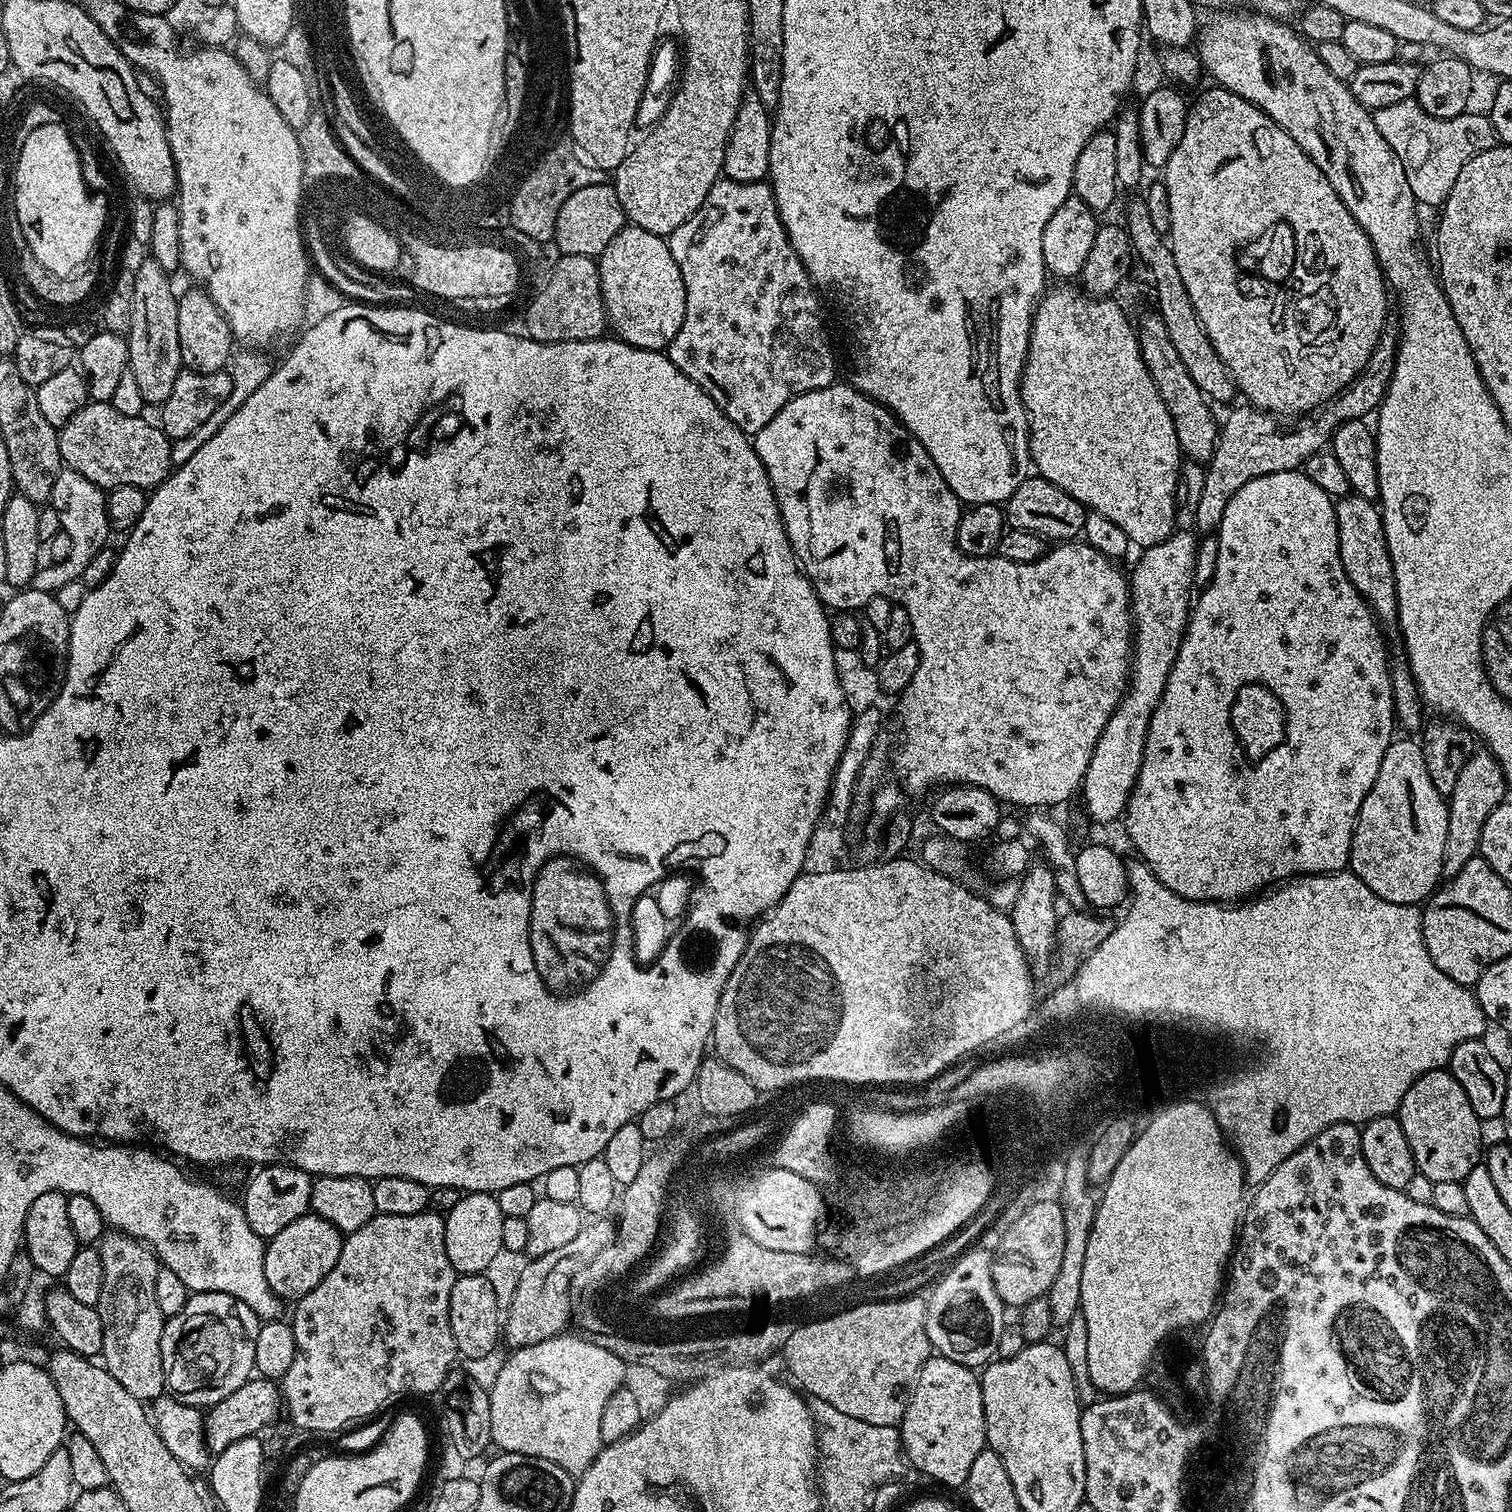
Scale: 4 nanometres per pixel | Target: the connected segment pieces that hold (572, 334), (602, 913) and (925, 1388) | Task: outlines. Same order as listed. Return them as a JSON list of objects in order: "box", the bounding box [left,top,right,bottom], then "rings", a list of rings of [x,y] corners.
[{"box":[526,255,609,344],"rings":[[[561,255],[560,261],[549,273],[546,284],[533,296],[527,301],[526,332],[528,330],[527,335],[540,344],[598,340],[605,335],[609,327],[600,285],[600,266],[591,256]]]},{"box":[528,856,612,994],"rings":[[[556,856],[542,865],[536,881],[532,883],[528,937],[534,966],[549,992],[571,994],[599,974],[608,961],[612,941],[608,938],[604,941],[596,939],[604,931],[609,931],[611,916],[612,907],[595,872],[585,870],[567,856]]]},{"box":[898,1356,986,1489],"rings":[[[929,1356],[918,1374],[906,1414],[898,1427],[909,1465],[913,1469],[921,1468],[940,1484],[959,1489],[970,1474],[974,1458],[986,1446],[979,1375],[945,1356]]]}]

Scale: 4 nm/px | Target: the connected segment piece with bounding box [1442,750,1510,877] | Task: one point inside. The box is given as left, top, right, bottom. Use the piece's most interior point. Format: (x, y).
(1480, 789)

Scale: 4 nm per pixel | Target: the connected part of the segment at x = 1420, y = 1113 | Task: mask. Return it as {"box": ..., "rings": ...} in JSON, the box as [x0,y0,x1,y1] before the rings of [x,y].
{"box":[1398,1070,1482,1182],"rings":[[[1437,1070],[1416,1079],[1414,1086],[1410,1086],[1402,1098],[1398,1119],[1406,1134],[1406,1142],[1410,1142],[1416,1171],[1426,1174],[1426,1178],[1432,1182],[1462,1182],[1466,1174],[1470,1174],[1470,1170],[1481,1163],[1482,1122],[1466,1099],[1466,1090],[1458,1086],[1451,1072]]]}

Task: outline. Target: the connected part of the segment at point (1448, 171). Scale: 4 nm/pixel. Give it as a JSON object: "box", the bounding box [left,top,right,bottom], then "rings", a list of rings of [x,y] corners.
{"box":[1372,99,1498,205],"rings":[[[1416,99],[1394,102],[1394,106],[1377,108],[1372,112],[1378,126],[1378,134],[1390,142],[1390,150],[1398,154],[1402,170],[1406,170],[1406,182],[1414,194],[1417,205],[1443,205],[1448,192],[1454,186],[1454,178],[1470,158],[1496,147],[1498,141],[1491,115],[1463,112],[1454,118],[1434,118],[1422,110]]]}

